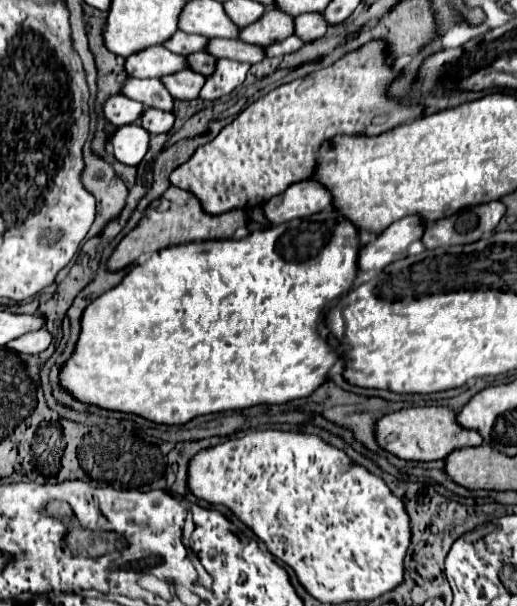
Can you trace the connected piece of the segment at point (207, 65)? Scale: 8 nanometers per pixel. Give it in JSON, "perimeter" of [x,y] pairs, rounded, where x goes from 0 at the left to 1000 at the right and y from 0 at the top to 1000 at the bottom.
{"perimeter":[[[389,84],[381,91],[366,91],[362,97],[366,97],[366,111],[373,117],[381,117],[381,120],[389,120],[397,127],[404,127],[404,124],[416,120],[416,101],[420,97],[412,91],[400,91],[400,84]]]}

